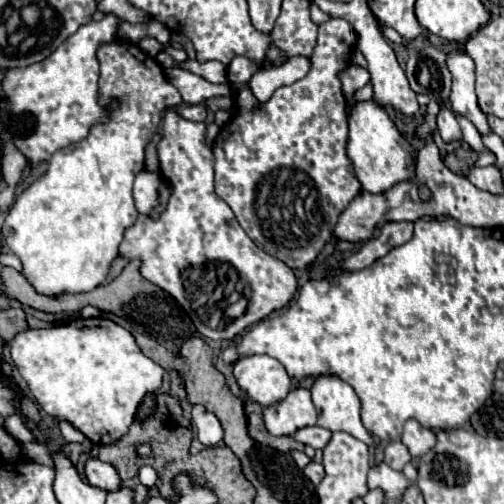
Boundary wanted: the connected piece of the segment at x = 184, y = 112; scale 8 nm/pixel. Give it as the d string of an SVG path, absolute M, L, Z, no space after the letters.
M200 103L200 105L180 105L178 107L178 115L184 117L184 119L190 119L190 121L204 121L206 119L206 107Z

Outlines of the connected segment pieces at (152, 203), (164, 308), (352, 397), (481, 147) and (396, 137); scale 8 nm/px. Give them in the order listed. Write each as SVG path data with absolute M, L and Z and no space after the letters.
M142 171L134 179L134 201L136 201L138 213L148 215L158 205L158 187L160 185L162 185L160 173Z
M130 261L130 265L124 267L124 271L108 285L98 285L96 289L92 289L88 293L62 293L60 297L44 297L42 293L36 293L36 289L32 289L32 283L24 277L24 273L10 269L10 267L2 269L2 279L6 283L8 295L18 299L24 305L30 305L34 309L48 311L48 313L60 313L60 311L76 313L84 305L94 305L100 311L108 311L108 313L128 319L134 325L134 329L138 329L144 335L150 335L152 339L156 339L158 343L162 343L164 347L168 347L172 351L178 351L178 347L196 333L190 317L184 313L184 309L178 305L178 301L174 297L170 297L170 293L166 293L158 285L152 285L150 281L146 281L140 275L140 261Z
M326 373L314 379L312 401L318 411L318 425L328 431L346 431L366 445L374 445L360 421L360 399L340 377Z
M458 119L458 123L460 123L460 127L462 127L462 139L464 141L468 141L470 143L470 147L476 151L476 153L484 153L486 151L486 145L482 143L482 137L480 137L480 133L476 131L476 127L468 121L468 119Z
M374 99L358 101L350 113L348 157L354 163L354 171L362 183L364 191L384 193L398 181L414 179L416 163L408 163L408 143L387 111L378 106Z

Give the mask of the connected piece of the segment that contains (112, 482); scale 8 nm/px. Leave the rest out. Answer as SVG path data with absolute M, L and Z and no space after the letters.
M90 459L84 469L88 483L94 487L100 487L104 491L114 491L120 487L120 477L116 475L116 469L108 463L102 463L98 459Z

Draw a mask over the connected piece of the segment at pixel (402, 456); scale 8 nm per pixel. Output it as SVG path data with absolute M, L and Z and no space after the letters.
M392 441L392 443L388 443L386 449L384 449L384 461L386 461L392 469L402 471L402 467L404 467L408 461L412 461L412 457L410 457L410 453L408 453L408 449L406 449L406 445L404 445L402 441Z

